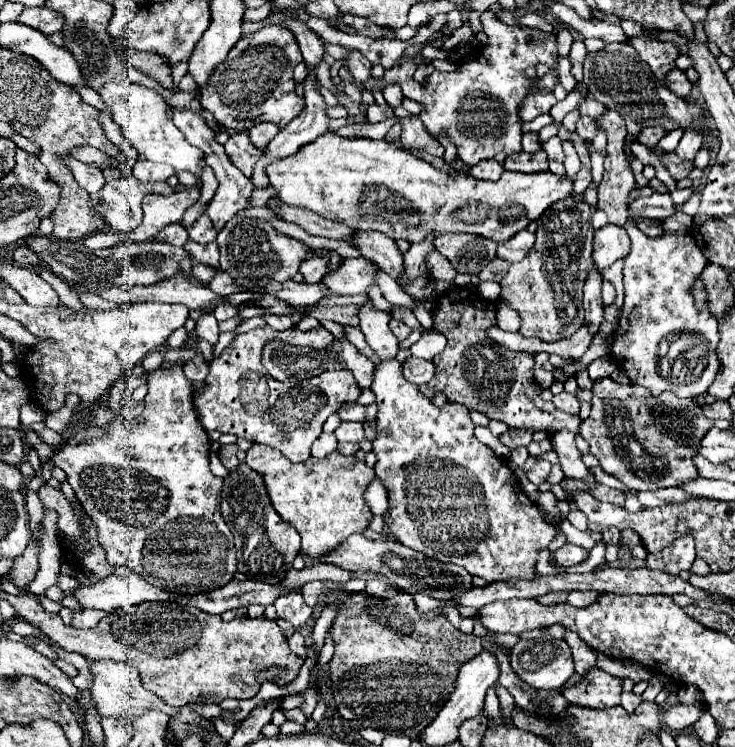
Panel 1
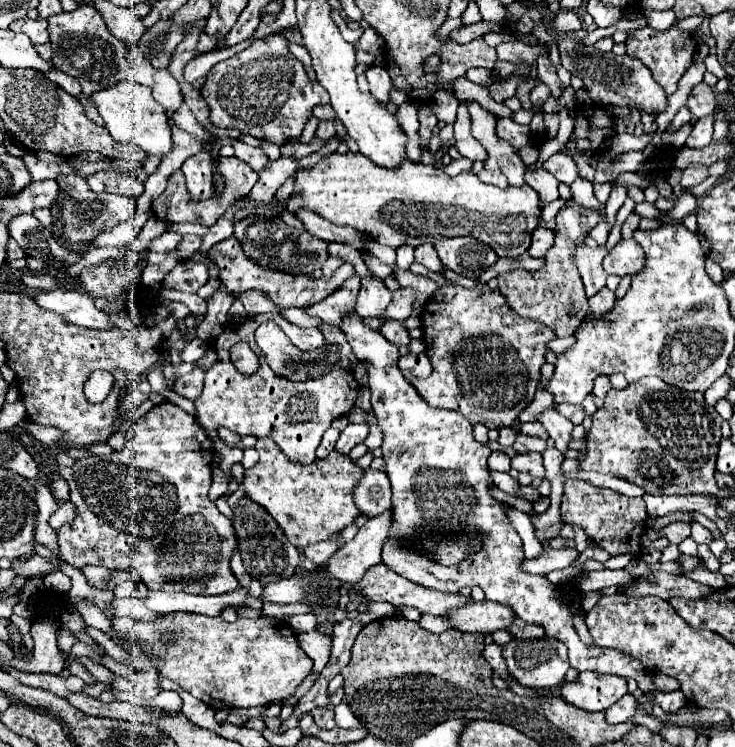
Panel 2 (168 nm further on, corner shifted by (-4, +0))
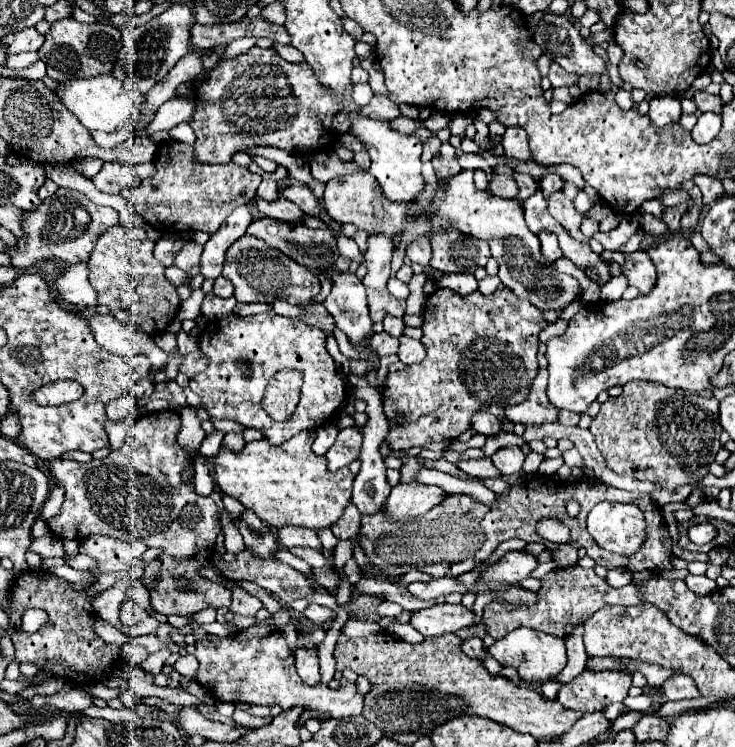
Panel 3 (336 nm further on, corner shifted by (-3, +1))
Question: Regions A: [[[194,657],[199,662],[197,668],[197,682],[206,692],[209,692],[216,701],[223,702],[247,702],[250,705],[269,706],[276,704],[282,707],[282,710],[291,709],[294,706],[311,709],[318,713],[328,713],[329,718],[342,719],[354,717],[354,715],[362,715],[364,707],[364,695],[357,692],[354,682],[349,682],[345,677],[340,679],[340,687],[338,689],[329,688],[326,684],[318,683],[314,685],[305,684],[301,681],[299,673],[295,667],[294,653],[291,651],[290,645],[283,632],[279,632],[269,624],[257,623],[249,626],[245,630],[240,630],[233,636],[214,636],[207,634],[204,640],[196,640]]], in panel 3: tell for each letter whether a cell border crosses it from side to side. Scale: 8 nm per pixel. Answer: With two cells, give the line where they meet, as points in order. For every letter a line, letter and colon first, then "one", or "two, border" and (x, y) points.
A: one

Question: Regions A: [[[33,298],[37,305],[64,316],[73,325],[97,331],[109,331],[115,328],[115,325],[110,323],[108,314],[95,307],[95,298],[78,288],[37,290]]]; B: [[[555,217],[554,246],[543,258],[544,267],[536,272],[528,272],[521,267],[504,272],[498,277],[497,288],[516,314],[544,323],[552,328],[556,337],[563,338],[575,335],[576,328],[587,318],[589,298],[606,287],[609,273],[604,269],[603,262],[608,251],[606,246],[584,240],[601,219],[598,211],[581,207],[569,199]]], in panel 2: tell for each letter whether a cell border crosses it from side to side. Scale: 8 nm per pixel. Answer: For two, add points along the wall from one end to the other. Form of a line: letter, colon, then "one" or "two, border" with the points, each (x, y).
A: one
B: two, border (583, 240), (573, 247), (572, 261), (588, 298)

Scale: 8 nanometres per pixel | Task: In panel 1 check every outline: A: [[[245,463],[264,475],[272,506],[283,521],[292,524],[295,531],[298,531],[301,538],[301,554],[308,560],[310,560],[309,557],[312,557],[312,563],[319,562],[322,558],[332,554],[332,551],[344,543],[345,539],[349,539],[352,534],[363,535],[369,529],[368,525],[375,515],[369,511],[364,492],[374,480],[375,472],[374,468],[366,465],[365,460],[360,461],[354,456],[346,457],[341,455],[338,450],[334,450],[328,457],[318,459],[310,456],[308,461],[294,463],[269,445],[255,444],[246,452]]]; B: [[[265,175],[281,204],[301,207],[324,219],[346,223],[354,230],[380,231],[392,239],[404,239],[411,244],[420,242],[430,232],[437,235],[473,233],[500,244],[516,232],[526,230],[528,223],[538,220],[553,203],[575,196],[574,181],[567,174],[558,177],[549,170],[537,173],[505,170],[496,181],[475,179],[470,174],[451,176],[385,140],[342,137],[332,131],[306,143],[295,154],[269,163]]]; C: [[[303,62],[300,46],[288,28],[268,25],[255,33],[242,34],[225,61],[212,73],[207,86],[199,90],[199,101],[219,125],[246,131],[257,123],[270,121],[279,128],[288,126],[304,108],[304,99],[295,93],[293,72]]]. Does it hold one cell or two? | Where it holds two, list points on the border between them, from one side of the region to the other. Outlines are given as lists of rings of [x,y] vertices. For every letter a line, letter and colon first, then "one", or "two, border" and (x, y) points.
A: one
B: one
C: one

